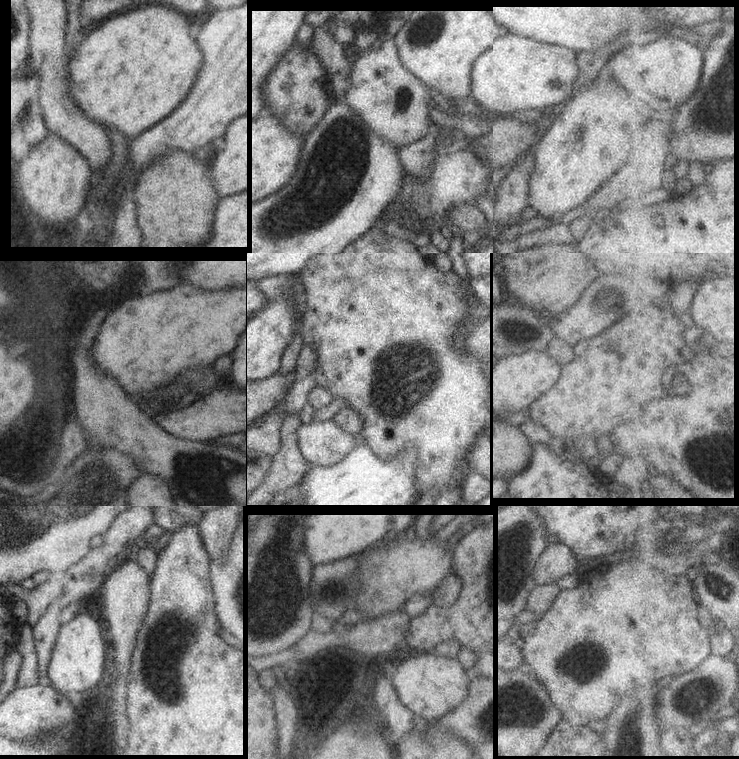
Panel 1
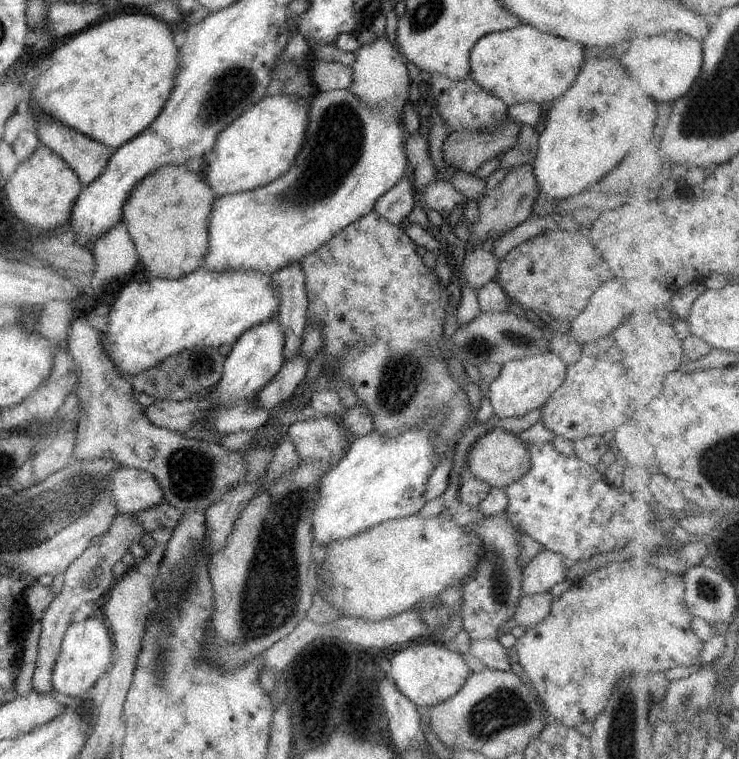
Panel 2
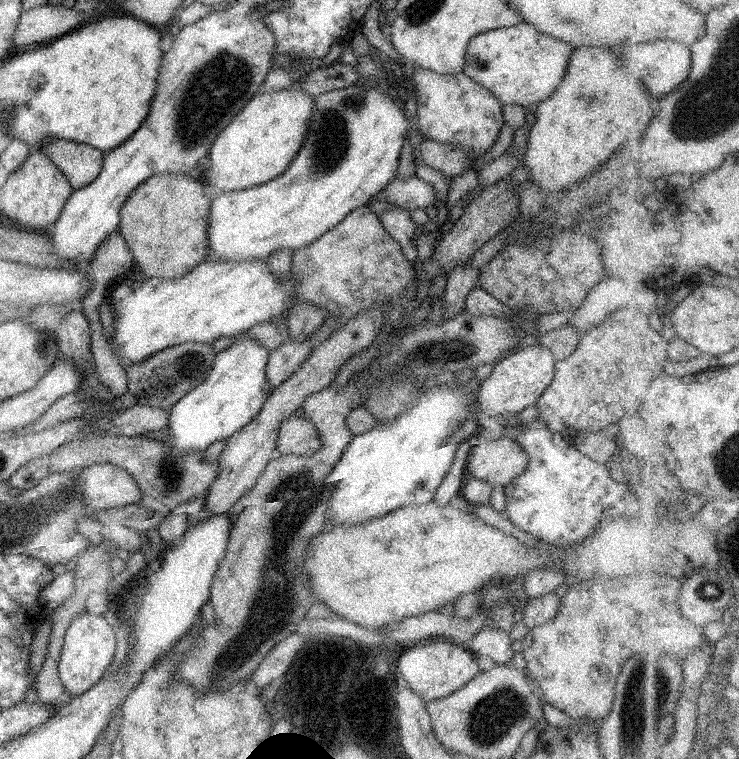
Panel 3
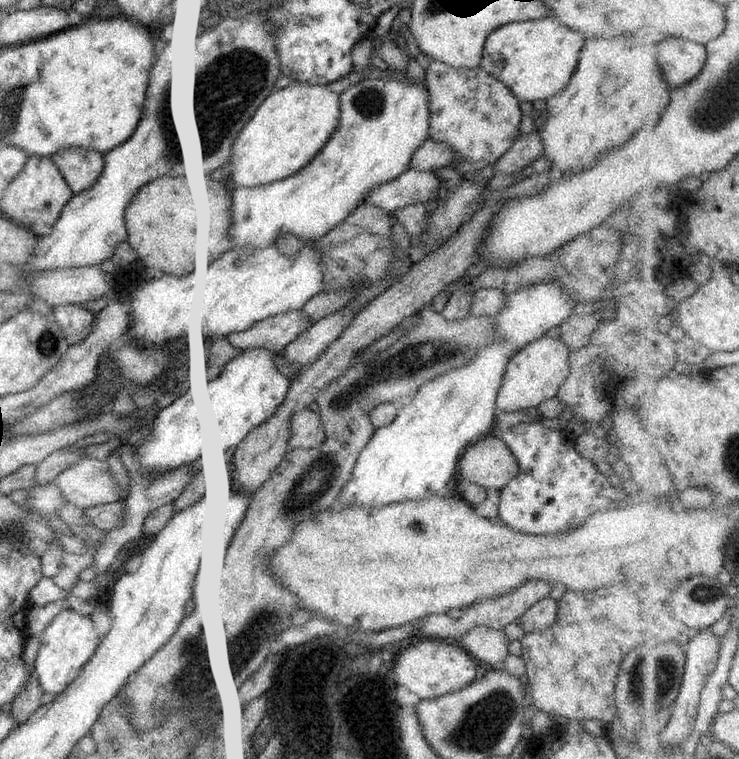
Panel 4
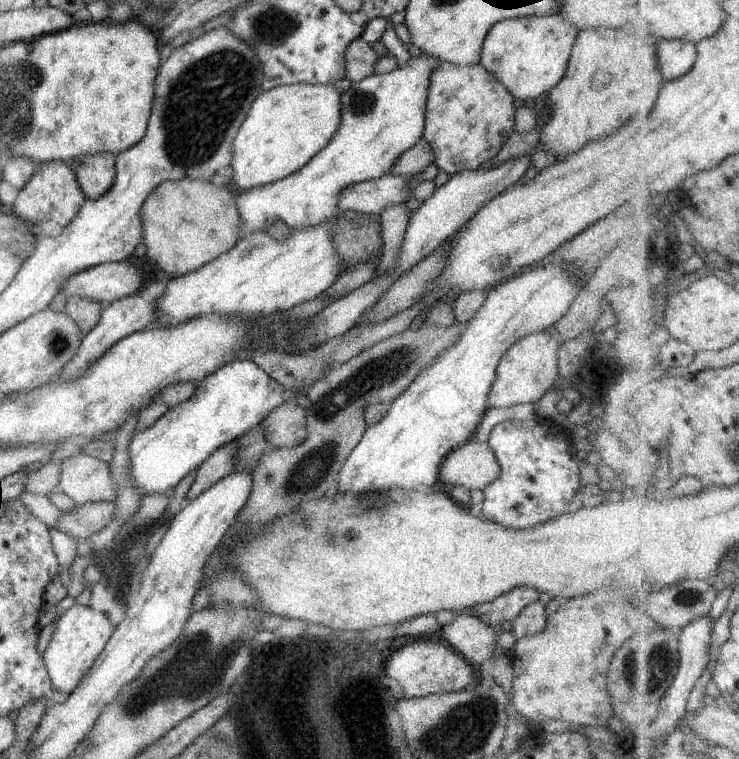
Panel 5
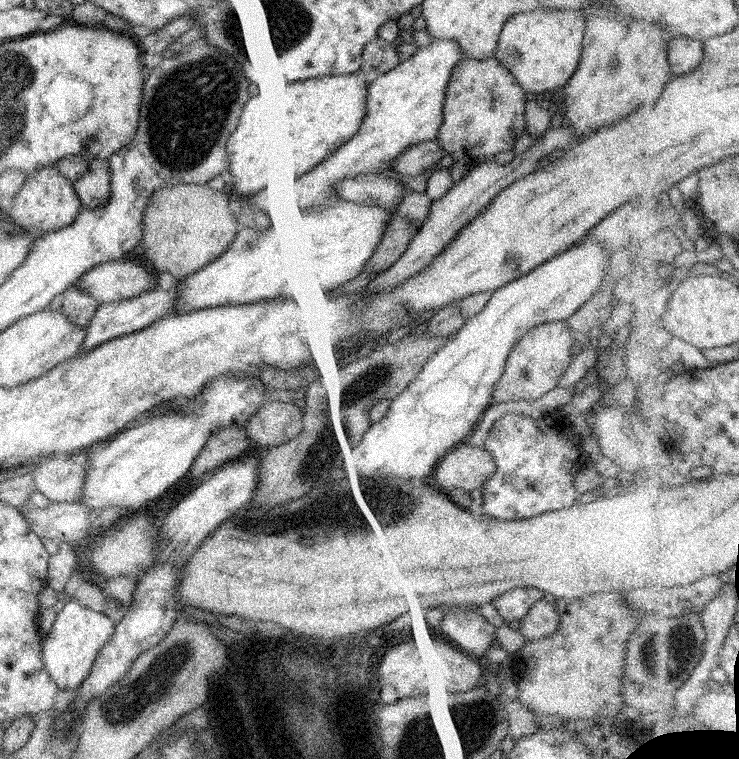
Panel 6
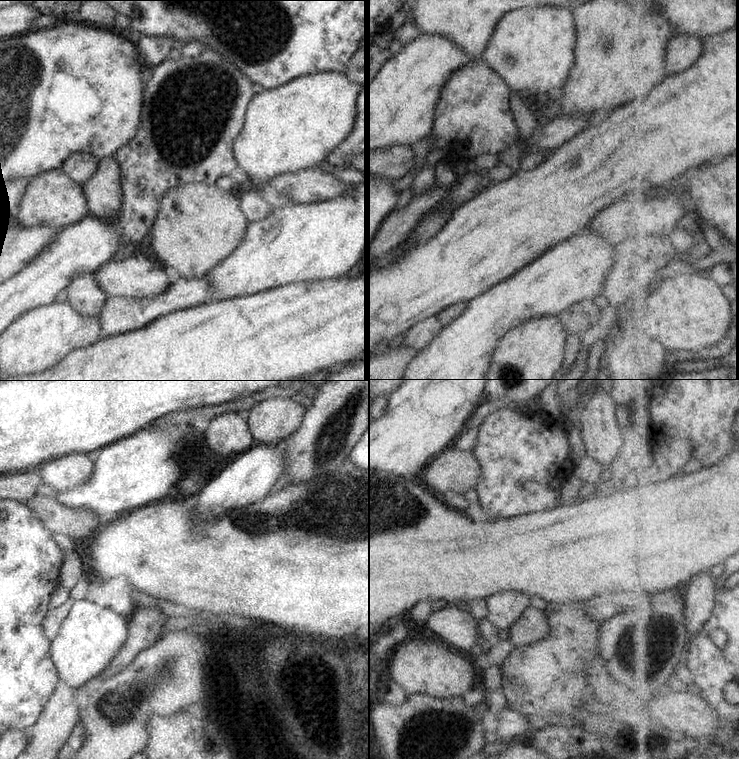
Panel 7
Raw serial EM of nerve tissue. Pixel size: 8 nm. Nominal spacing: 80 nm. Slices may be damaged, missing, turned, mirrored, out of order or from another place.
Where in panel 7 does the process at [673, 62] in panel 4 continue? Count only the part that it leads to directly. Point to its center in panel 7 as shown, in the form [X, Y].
[683, 51]

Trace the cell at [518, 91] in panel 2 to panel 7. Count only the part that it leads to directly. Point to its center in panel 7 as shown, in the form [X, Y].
[532, 48]

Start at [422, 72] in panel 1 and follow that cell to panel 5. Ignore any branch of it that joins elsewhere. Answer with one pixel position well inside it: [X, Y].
[448, 17]

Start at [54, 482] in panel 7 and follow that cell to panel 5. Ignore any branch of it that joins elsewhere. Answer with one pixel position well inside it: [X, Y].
[84, 479]

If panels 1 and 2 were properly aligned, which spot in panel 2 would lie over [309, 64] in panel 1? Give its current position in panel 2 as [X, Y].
[304, 54]

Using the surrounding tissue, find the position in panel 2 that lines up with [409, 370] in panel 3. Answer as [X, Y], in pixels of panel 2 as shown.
[417, 368]

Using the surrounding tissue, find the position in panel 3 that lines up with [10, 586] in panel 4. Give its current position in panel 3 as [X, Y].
[28, 583]

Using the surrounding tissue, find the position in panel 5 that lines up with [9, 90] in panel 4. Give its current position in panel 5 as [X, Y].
[20, 89]

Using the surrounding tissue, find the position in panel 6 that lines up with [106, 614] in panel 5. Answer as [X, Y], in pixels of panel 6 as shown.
[99, 616]

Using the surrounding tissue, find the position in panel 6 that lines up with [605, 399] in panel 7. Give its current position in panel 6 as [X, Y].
[616, 397]

